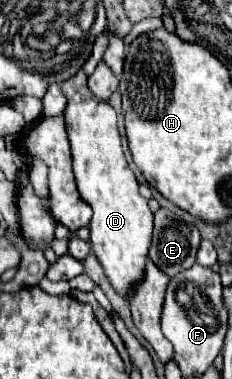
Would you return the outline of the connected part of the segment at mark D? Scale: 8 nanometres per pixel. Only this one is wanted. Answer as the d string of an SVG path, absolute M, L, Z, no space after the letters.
M81 69L61 83L61 91L65 91L67 97L63 115L73 151L73 171L81 197L93 207L93 219L89 223L93 251L101 261L111 285L121 295L127 295L133 283L137 283L145 271L145 259L153 229L153 213L147 205L147 199L139 193L135 173L125 161L121 137L117 131L115 109L105 101L97 101L97 97L89 93L85 81L87 75Z

